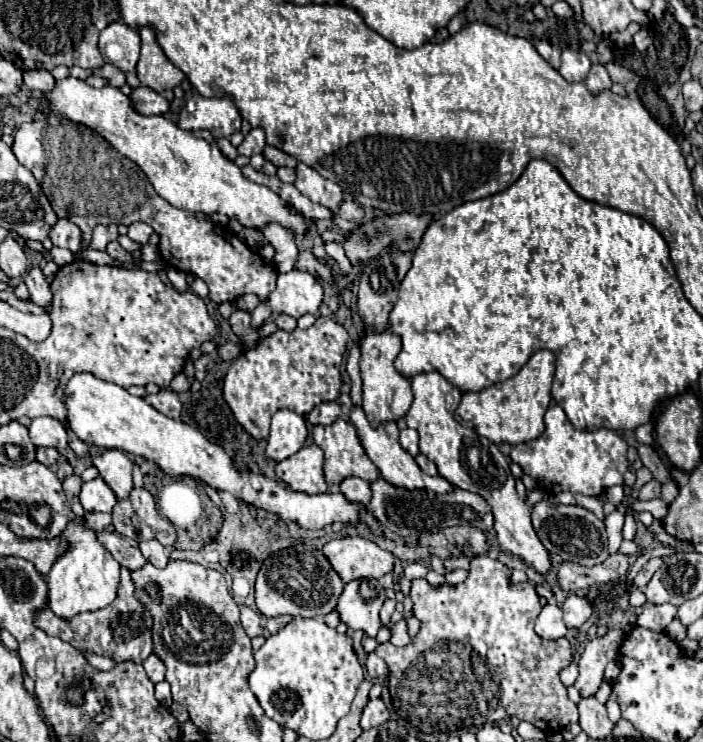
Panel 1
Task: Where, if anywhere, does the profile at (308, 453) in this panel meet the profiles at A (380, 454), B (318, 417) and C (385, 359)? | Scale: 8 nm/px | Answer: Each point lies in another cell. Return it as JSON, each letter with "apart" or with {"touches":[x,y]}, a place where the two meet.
{"A":"apart","B":"apart","C":"apart"}

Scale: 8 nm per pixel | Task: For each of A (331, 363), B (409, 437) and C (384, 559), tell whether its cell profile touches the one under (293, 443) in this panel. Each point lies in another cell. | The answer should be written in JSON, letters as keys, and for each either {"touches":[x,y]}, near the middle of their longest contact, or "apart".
{"A":{"touches":[278,410]},"B":"apart","C":"apart"}

